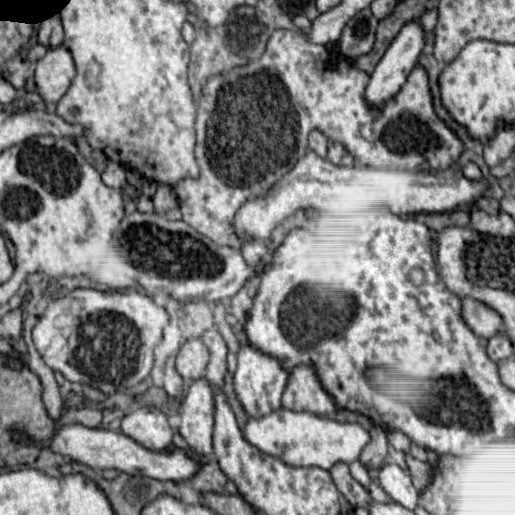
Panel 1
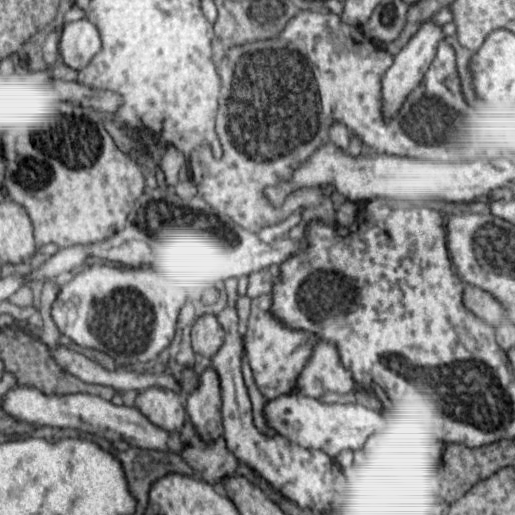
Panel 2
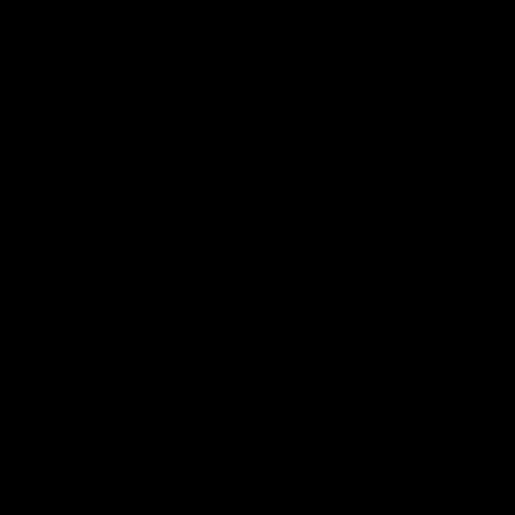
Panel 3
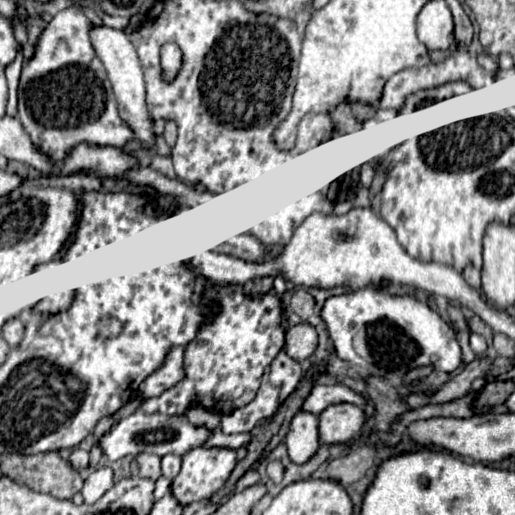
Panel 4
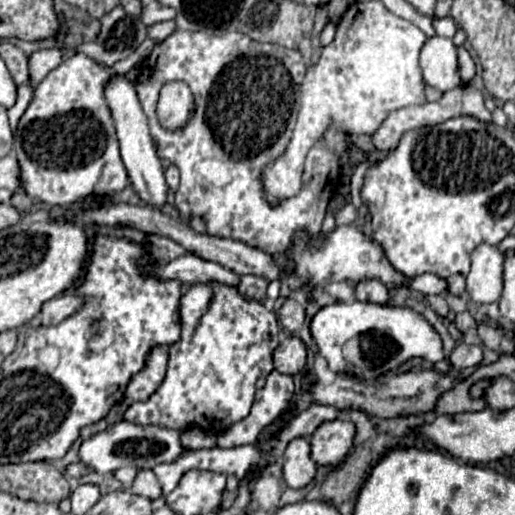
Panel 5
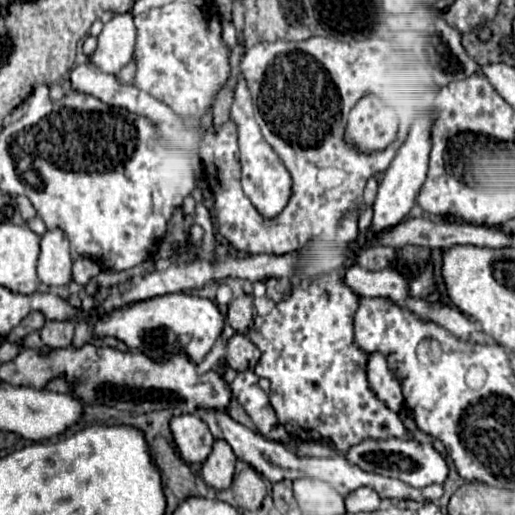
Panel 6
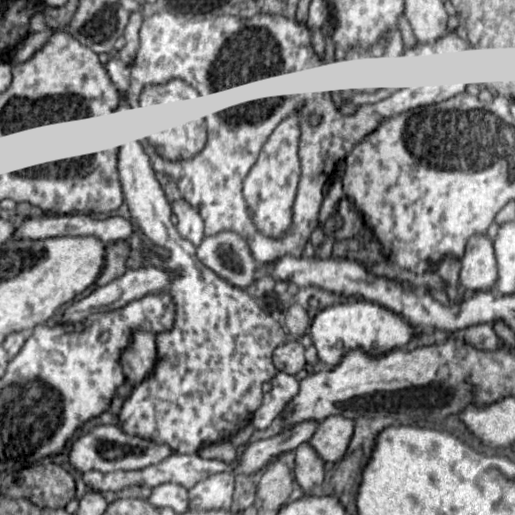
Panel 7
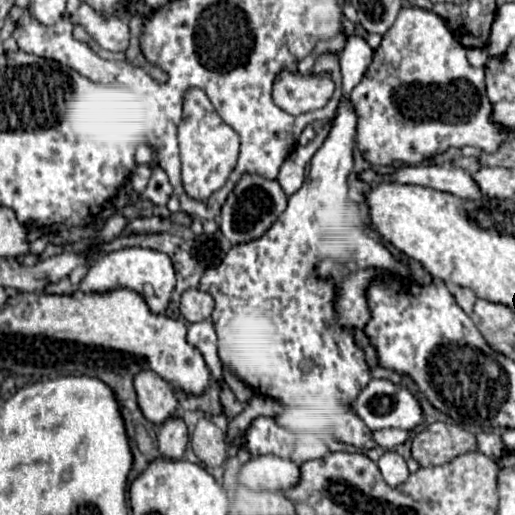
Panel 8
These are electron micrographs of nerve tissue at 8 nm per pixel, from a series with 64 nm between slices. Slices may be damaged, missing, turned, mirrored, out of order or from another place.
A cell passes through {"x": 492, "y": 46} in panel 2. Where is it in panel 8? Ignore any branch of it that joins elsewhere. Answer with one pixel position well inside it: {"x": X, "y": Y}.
{"x": 512, "y": 19}

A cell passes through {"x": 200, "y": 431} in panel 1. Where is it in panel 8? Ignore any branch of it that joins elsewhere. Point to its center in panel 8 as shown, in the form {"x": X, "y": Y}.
{"x": 173, "y": 440}

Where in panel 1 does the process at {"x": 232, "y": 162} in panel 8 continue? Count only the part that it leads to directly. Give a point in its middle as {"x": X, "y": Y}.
{"x": 132, "y": 90}

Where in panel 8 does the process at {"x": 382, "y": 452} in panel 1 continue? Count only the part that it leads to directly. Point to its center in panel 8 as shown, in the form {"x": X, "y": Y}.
{"x": 308, "y": 448}

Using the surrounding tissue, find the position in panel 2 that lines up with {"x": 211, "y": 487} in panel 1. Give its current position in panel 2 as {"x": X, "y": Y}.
{"x": 218, "y": 464}

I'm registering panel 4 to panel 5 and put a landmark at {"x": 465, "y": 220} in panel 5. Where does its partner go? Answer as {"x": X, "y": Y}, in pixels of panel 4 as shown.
{"x": 468, "y": 198}

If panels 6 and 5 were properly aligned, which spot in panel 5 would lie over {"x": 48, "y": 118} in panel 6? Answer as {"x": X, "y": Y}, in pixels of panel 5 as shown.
{"x": 500, "y": 140}

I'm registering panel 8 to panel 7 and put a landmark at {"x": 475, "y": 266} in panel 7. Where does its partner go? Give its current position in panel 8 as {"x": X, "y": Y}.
{"x": 3, "y": 228}

